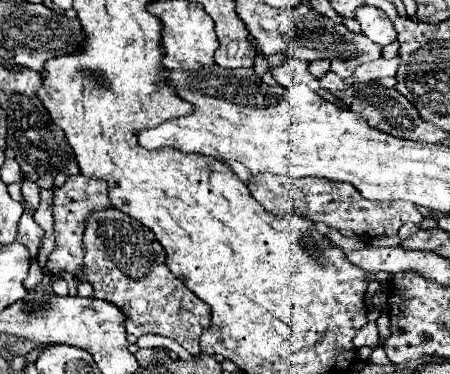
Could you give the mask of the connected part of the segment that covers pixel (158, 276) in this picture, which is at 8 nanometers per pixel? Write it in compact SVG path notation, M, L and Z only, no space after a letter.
M109 208L105 212L97 212L95 216L89 218L89 224L85 228L85 276L81 280L91 282L95 286L93 298L105 298L117 306L125 314L129 314L129 324L127 324L127 334L133 336L143 336L143 334L161 334L177 340L187 352L193 356L201 354L199 348L199 338L201 334L209 328L211 324L211 308L201 302L177 276L171 274L167 268L167 254L163 246L157 242L153 232L139 224L137 220L129 218L117 208Z

